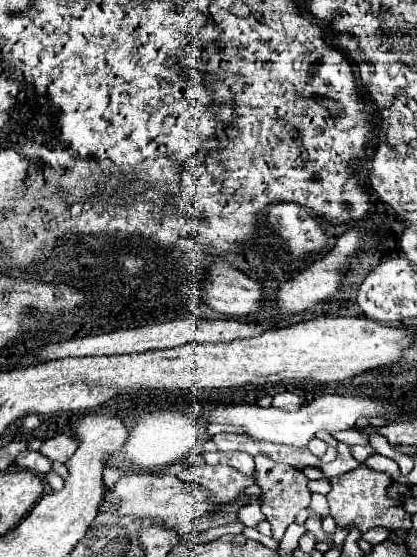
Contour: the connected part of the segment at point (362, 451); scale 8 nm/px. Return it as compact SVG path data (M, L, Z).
M367 444L367 446L351 446L351 454L353 454L353 458L357 462L365 462L369 456L375 454L375 448L371 444Z

